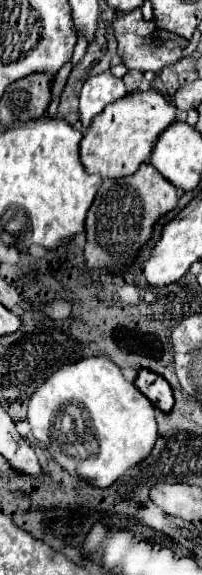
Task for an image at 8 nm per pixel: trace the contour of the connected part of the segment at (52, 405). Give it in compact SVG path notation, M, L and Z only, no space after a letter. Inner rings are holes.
M103 356L83 358L77 364L67 364L59 368L57 372L51 374L51 378L43 382L43 386L37 388L37 392L29 400L27 422L31 424L33 436L47 446L47 450L61 468L65 468L73 476L77 474L79 478L87 480L91 486L103 490L115 484L129 468L135 468L151 454L151 448L155 446L157 440L157 422L155 422L155 408L149 400L161 412L171 412L175 404L173 388L163 376L151 370L141 370L133 386L123 378L119 366L113 364L109 358Z

